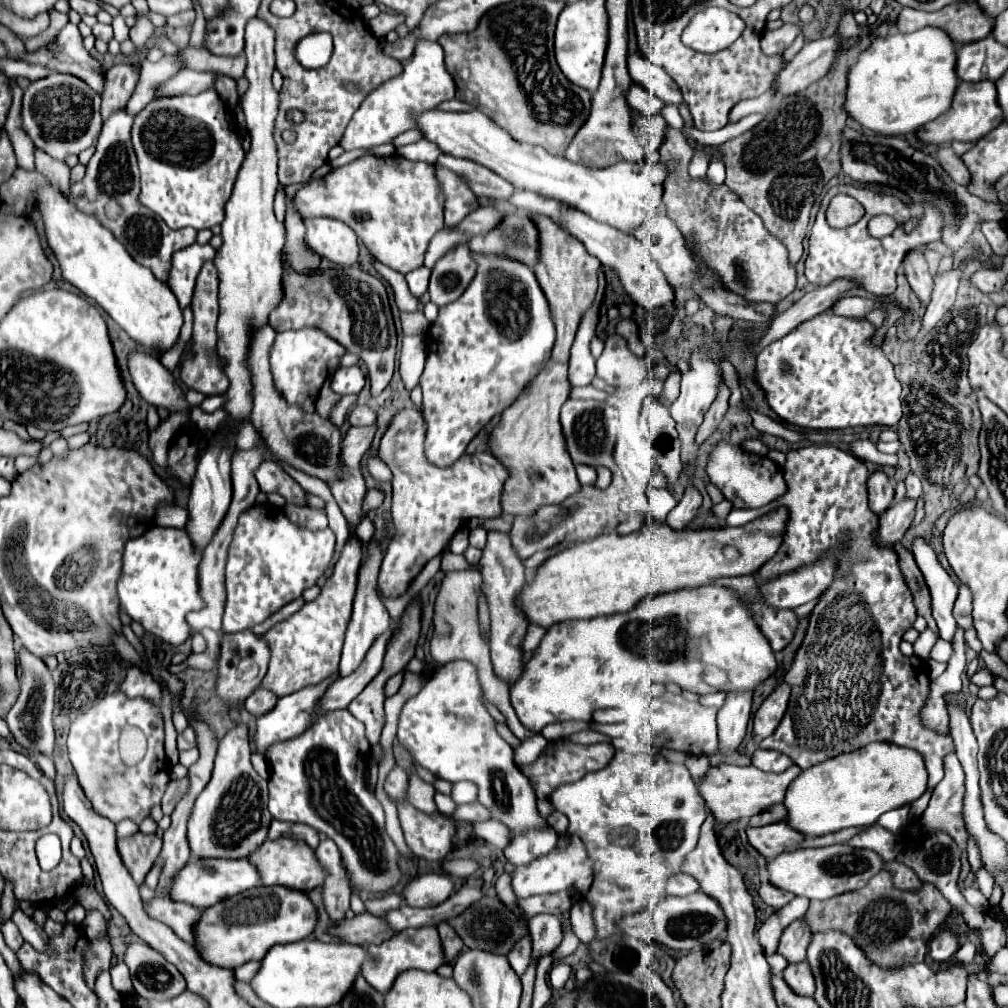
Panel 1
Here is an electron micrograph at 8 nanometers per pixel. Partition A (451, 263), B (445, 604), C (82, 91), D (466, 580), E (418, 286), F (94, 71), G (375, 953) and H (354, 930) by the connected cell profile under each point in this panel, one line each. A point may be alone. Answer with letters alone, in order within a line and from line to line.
A
B D
C
E
F
G
H

